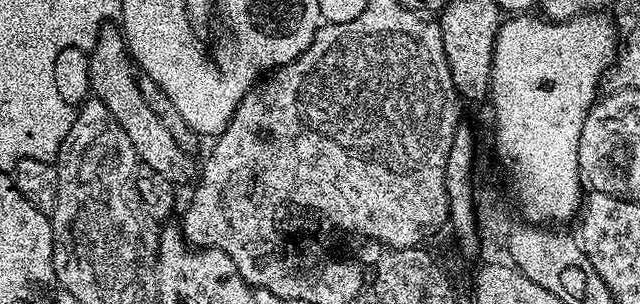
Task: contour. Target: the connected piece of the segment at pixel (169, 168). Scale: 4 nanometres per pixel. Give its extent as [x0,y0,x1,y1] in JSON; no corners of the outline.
[89,26,195,186]

